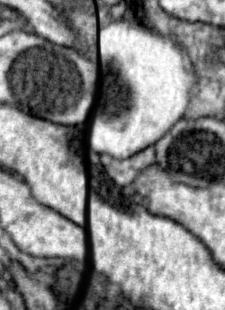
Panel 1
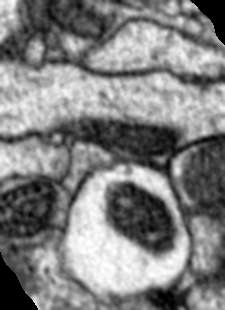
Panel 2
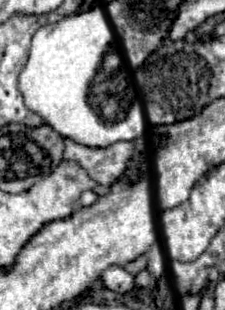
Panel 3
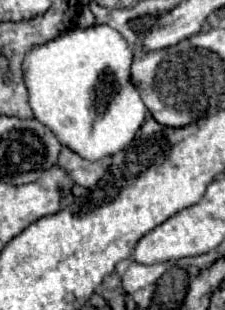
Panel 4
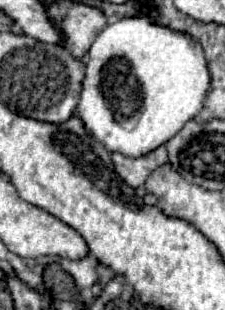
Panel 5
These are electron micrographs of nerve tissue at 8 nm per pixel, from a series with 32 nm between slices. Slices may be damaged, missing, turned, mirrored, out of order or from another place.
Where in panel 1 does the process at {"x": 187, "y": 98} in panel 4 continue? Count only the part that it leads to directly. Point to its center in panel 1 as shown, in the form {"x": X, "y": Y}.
{"x": 56, "y": 83}

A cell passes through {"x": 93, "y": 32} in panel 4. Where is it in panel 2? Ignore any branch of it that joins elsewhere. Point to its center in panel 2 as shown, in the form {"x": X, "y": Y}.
{"x": 127, "y": 233}

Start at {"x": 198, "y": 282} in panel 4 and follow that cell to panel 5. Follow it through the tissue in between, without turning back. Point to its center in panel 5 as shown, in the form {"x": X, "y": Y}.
{"x": 27, "y": 302}

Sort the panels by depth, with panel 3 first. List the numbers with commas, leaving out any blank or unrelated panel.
3, 2, 5, 1, 4

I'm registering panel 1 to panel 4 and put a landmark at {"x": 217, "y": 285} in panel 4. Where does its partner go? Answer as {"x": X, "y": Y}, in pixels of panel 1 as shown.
{"x": 17, "y": 285}

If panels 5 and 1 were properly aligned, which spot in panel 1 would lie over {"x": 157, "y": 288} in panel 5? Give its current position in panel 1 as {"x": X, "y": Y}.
{"x": 148, "y": 288}

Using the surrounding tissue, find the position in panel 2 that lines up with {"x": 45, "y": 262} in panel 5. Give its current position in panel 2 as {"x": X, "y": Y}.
{"x": 108, "y": 29}

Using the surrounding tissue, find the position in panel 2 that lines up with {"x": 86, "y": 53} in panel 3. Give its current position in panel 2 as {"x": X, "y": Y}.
{"x": 134, "y": 259}

